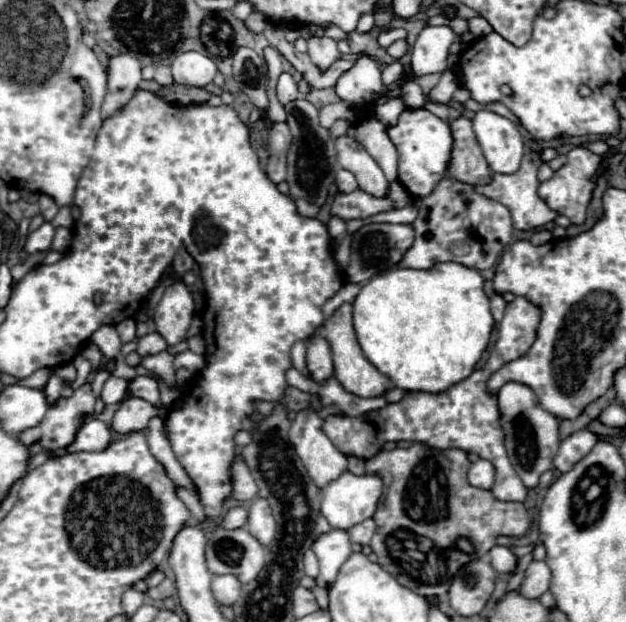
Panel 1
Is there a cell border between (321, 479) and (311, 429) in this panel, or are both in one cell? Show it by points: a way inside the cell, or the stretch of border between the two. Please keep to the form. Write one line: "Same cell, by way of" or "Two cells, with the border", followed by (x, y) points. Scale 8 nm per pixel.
Same cell, by way of (317, 444)

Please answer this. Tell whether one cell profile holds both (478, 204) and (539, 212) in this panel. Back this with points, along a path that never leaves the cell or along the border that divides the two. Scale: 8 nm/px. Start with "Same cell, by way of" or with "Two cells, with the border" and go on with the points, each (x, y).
Two cells, with the border (476, 186), (478, 193), (498, 201), (498, 203), (502, 203), (502, 205), (505, 205), (510, 210), (514, 229)

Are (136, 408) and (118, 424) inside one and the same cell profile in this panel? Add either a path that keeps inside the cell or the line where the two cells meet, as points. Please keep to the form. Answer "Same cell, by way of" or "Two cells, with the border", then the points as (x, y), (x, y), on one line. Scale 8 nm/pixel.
Same cell, by way of (128, 418)

